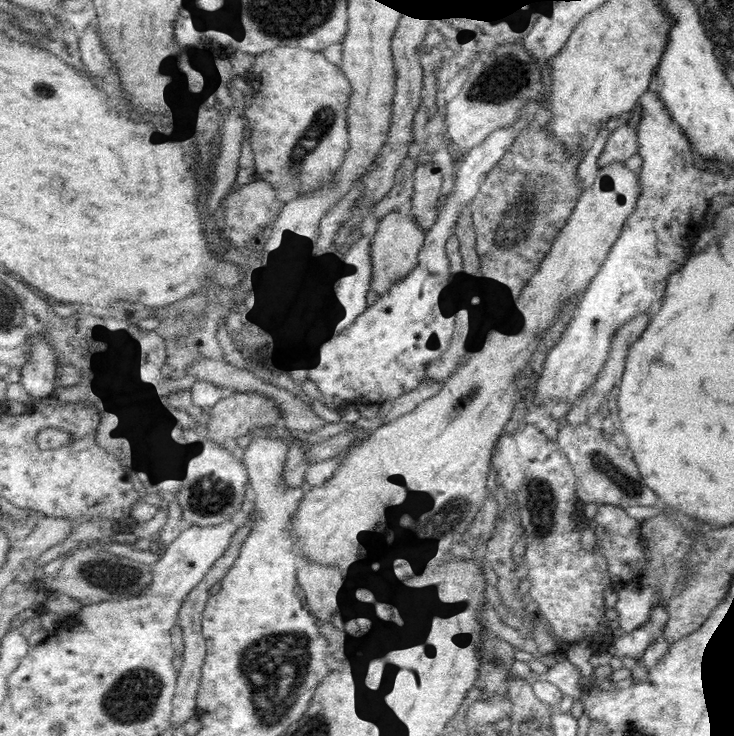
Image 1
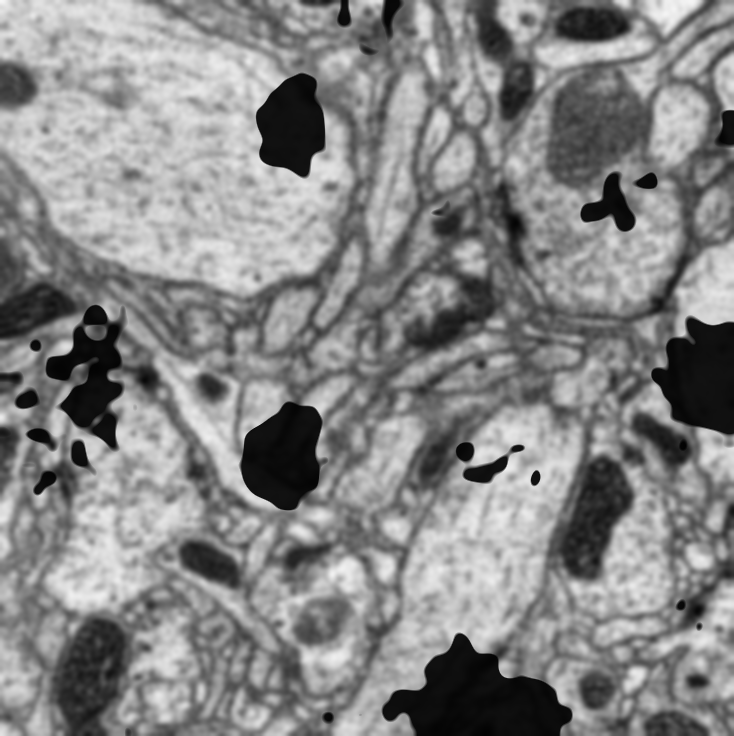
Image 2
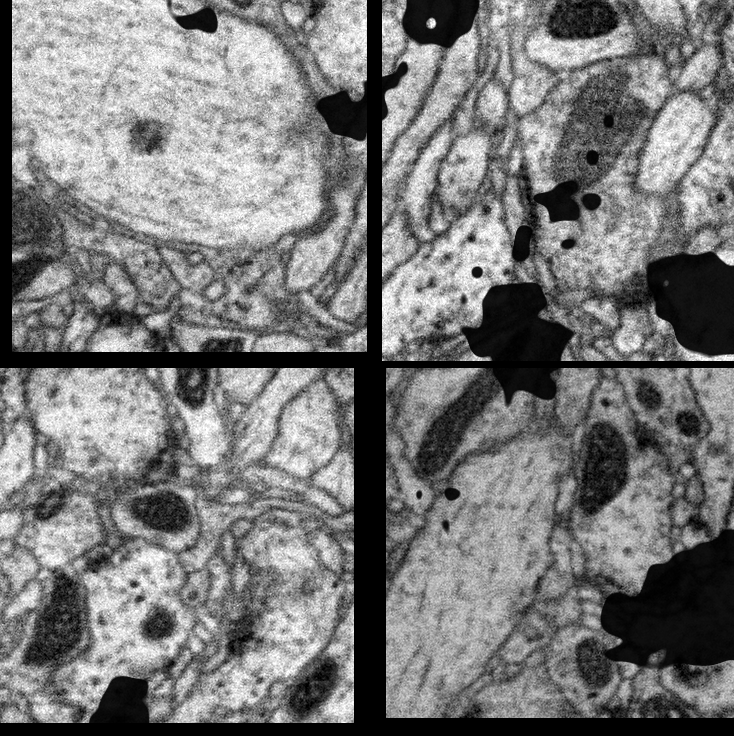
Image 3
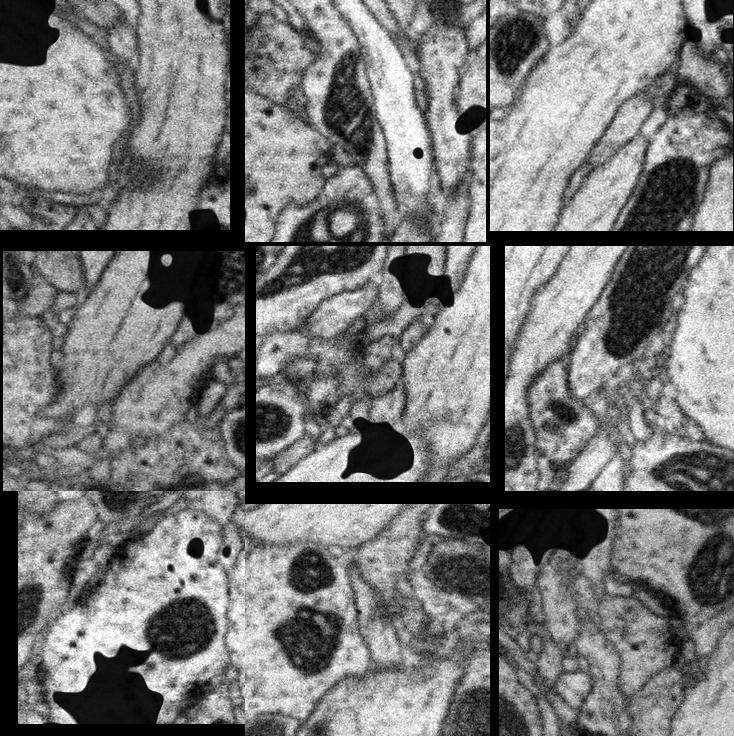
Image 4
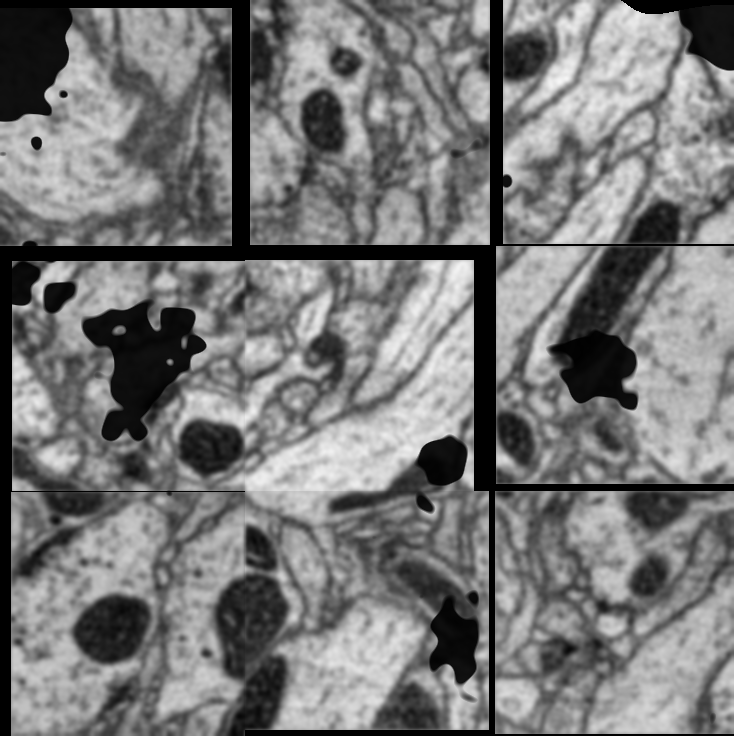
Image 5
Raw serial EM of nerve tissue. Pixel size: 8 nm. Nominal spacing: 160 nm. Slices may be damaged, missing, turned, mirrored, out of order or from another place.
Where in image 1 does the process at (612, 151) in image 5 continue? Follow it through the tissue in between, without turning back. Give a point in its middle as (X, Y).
(622, 142)

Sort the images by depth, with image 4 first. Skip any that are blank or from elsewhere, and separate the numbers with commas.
4, 5, 1, 3, 2

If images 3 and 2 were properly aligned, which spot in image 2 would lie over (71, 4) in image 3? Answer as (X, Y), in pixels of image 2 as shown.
(48, 48)

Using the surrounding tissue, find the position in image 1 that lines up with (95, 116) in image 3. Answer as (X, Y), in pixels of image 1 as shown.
(40, 192)

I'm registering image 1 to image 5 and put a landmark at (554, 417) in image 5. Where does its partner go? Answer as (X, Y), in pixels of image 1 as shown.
(559, 454)

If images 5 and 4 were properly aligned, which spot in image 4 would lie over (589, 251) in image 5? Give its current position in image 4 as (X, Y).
(620, 220)

